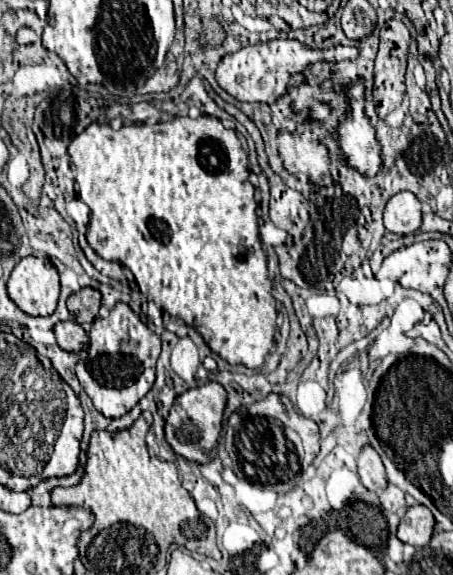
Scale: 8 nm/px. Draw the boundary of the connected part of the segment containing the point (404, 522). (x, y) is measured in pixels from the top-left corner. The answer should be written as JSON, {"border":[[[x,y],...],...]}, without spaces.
{"border":[[[415,503],[413,507],[407,509],[405,517],[401,519],[399,529],[397,529],[397,537],[403,543],[415,545],[415,547],[425,547],[431,541],[433,527],[435,527],[433,513],[425,505]]]}

